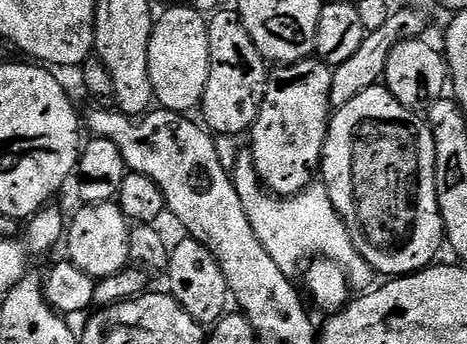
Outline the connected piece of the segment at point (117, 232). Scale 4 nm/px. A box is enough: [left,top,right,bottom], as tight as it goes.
[67,201,131,281]

